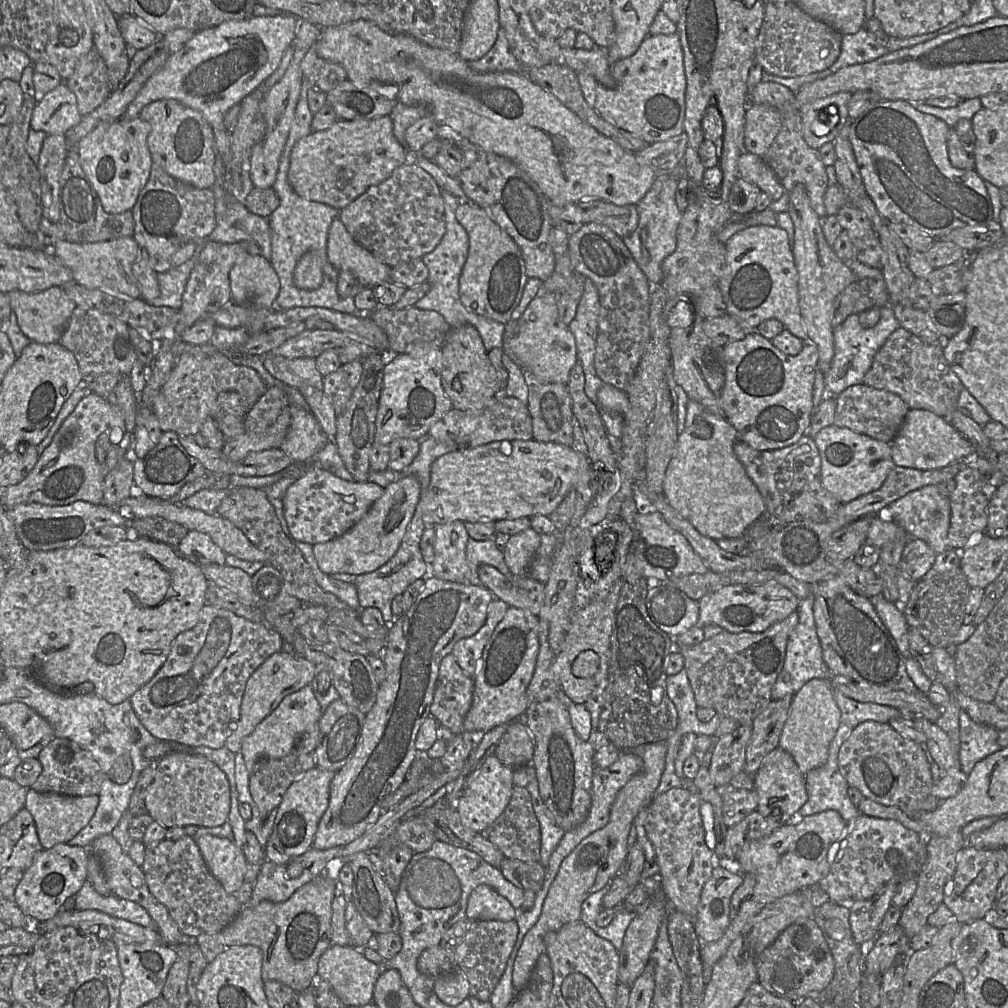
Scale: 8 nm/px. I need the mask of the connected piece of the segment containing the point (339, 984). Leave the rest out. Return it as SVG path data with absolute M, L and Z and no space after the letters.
M331 945L318 963L320 979L327 981L346 1007L365 1006L373 1002L374 988L382 973L382 965L369 961L363 951L353 945Z

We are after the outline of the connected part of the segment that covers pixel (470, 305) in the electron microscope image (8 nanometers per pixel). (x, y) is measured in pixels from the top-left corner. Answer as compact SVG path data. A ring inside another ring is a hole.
M460 202L455 217L469 238L467 259L459 277L460 301L468 310L506 324L511 320L512 311L518 305L528 280L521 251L483 208L472 202Z

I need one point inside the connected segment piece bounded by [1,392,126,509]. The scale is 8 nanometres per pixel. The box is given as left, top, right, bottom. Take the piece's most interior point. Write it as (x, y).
(68, 470)

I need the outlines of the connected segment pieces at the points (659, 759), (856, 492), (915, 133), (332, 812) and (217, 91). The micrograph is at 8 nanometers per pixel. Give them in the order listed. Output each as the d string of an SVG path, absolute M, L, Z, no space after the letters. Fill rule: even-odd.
M662 740L646 743L631 751L642 758L642 769L618 792L610 810L609 822L603 828L584 838L561 862L543 902L541 914L533 927L525 934L516 955L512 972L513 988L516 994L527 985L538 957L546 952L545 935L548 932L559 930L567 923L580 920L584 900L602 889L622 869L629 851L628 835L633 821L640 810L651 803L660 783L665 768L667 742Z
M830 425L814 437L821 457L822 485L841 503L878 490L896 466L890 443L873 439L849 428Z
M907 100L878 101L870 104L857 118L850 120L849 141L866 193L886 222L911 226L934 239L944 239L951 231L965 226L994 227L991 198L984 180L975 170L954 167L948 156L950 126L943 120L918 111Z
M426 563L427 572L423 576L425 580L425 586L422 592L418 595L413 605L406 612L403 612L401 615L396 616L395 624L390 625L390 631L388 634L388 642L386 644L385 650L381 655L381 658L384 661L385 669L386 669L386 677L385 680L379 685L379 690L377 693L376 702L373 705L372 709L368 714L366 714L364 726L362 728L361 736L358 740L358 743L353 751L351 758L348 762L335 772L335 776L333 777L330 784L330 795L329 795L329 805L321 817L318 829L315 834L312 847L318 850L325 850L329 848L333 848L336 846L344 846L359 836L361 836L370 826L372 826L382 814L382 803L391 796L404 782L406 774L410 769L413 761L417 758L417 749L416 749L416 739L417 734L420 729L420 726L425 721L427 717L430 716L430 709L434 698L435 685L437 681L437 677L439 674L439 666L441 660L447 655L450 654L453 650L456 642L463 638L468 638L473 636L478 630L483 626L488 611L488 605L494 599L493 594L482 585L473 585L469 583L456 583L446 580L441 580L435 577L432 573L432 566L430 563Z
M290 13L251 16L197 31L182 49L171 54L165 65L147 80L128 106L124 118L140 117L146 105L163 99L175 99L197 110L211 125L216 153L227 170L232 158L232 133L225 127L225 115L258 89L279 67L285 51L292 46L296 36L297 18Z

